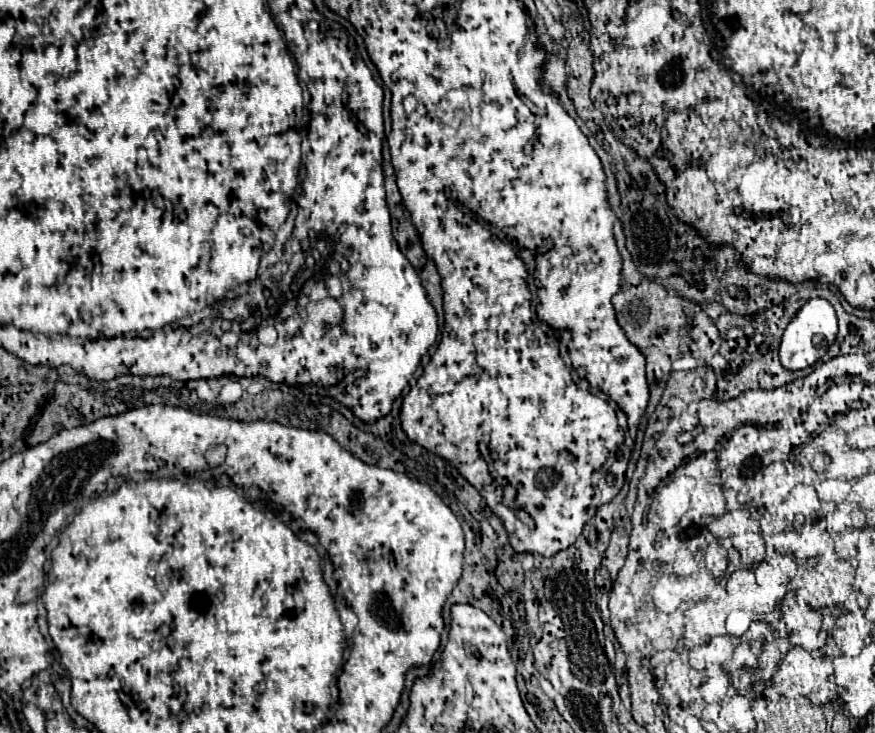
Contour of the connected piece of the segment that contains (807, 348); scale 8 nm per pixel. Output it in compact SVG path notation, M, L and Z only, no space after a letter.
M824 298L808 300L796 312L796 316L790 320L790 324L788 324L788 328L782 336L782 344L780 344L780 362L782 362L782 366L788 368L788 370L804 370L804 368L812 366L834 344L836 332L838 332L838 318L836 318L834 306Z

